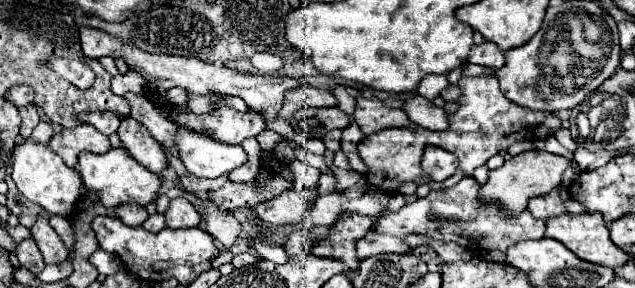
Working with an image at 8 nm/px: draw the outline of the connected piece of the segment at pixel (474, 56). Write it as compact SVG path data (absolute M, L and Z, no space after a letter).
M484 42L484 44L472 48L468 62L488 66L488 68L502 68L504 66L504 54L494 42Z

